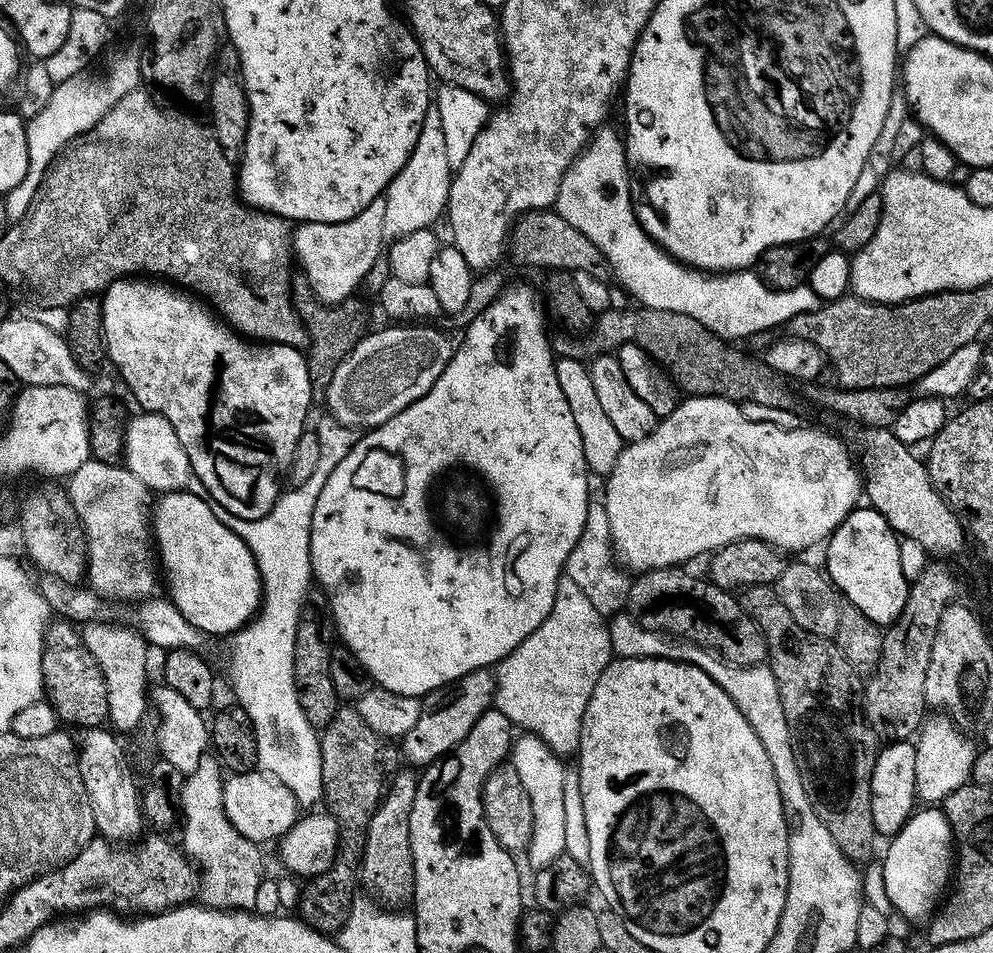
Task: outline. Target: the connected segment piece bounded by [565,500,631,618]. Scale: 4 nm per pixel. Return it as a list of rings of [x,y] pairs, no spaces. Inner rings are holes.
[[[589,501],[582,535],[578,538],[573,550],[570,550],[565,564],[565,575],[568,575],[581,587],[586,598],[590,599],[591,605],[606,618],[616,615],[627,605],[631,584],[629,575],[621,569],[614,559],[611,542],[610,522],[603,501]]]

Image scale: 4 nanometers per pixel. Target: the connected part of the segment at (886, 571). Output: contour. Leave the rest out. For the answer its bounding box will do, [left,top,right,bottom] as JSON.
[826,506,910,626]

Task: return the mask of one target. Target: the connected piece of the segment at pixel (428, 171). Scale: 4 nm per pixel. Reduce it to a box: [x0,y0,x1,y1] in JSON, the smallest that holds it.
[382,104,451,238]

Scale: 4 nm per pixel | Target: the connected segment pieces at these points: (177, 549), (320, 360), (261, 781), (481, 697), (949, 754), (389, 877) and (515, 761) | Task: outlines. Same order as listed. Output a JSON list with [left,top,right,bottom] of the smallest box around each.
[[150,490,260,636],[291,270,365,389],[224,770,298,846],[402,668,496,766],[914,714,977,806],[358,771,418,910],[510,734,568,870]]

